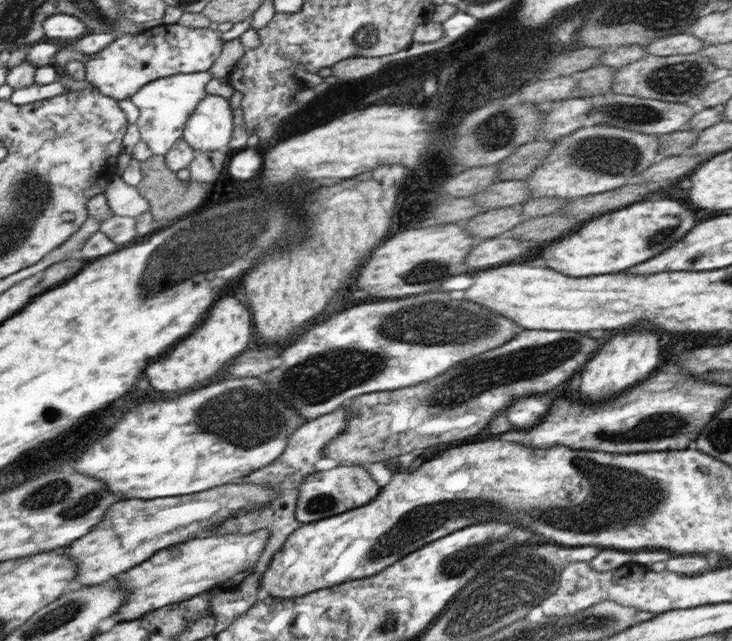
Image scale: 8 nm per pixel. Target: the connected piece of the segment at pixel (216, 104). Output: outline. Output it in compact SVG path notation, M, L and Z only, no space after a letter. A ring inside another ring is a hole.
M205 92L195 107L185 121L181 138L201 152L225 151L233 130L228 99Z

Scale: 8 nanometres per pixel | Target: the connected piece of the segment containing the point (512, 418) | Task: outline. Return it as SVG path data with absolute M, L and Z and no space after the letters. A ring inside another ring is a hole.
M547 396L521 398L515 404L509 404L505 415L514 429L532 428L548 413L550 404L551 400Z

